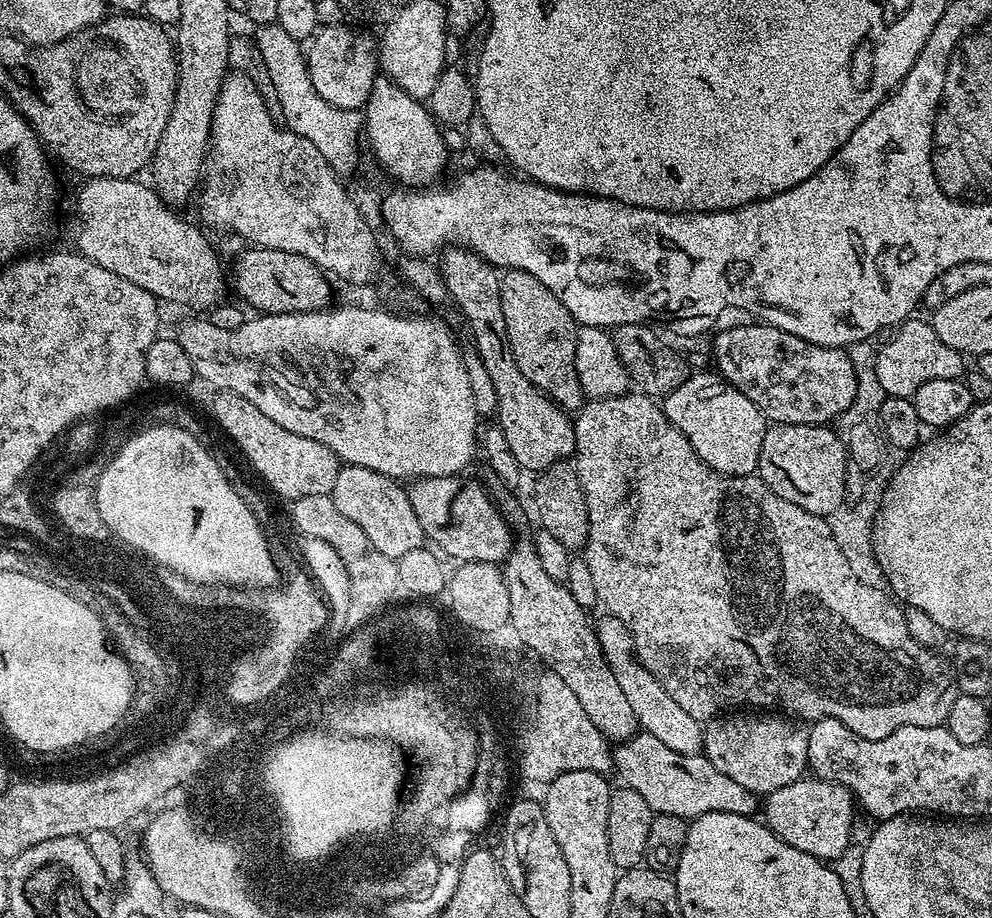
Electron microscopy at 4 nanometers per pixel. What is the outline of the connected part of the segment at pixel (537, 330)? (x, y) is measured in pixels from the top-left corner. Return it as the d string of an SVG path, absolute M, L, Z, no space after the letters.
M517 268L505 271L501 275L500 297L502 318L508 319L509 333L506 334L506 338L510 354L514 362L518 362L518 370L522 370L522 374L526 374L526 378L530 378L530 382L534 382L534 386L546 393L559 408L579 409L585 403L586 397L574 370L574 346L578 325L566 310L566 306L562 306L562 302L558 302L558 298L554 298L554 294L550 294L550 290L546 290L546 286L538 282L538 278L534 278L534 274L526 274Z

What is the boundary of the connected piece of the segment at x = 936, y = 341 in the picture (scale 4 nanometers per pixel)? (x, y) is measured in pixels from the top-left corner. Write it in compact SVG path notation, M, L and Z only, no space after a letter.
M909 318L893 331L890 339L883 341L875 353L876 384L884 396L911 397L918 386L931 382L933 378L961 379L965 375L965 357L958 350L946 346L938 334L934 334L927 319Z

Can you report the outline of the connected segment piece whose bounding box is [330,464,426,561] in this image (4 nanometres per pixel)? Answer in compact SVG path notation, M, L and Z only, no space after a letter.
M344 464L338 470L338 478L334 478L334 490L330 495L334 506L338 506L346 518L351 518L365 532L366 538L370 538L370 543L381 554L392 560L400 560L402 554L410 554L410 550L425 543L422 525L410 506L407 491L391 476L378 474L378 470L366 470L366 466Z

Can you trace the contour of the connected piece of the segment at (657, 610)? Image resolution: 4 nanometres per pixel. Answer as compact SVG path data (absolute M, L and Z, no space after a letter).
M629 390L614 398L588 400L575 413L572 429L576 435L574 467L582 482L588 515L588 540L584 543L582 555L588 563L592 588L604 603L603 611L622 621L632 635L632 646L640 664L646 666L658 682L662 682L666 694L670 694L670 698L674 698L686 714L707 722L725 710L735 709L732 708L735 704L757 704L760 710L793 712L788 714L801 716L796 717L801 721L808 720L804 722L837 720L867 740L881 740L906 726L939 728L947 721L952 701L946 697L953 689L944 664L909 643L900 604L892 607L879 592L866 590L856 583L848 564L845 564L840 552L836 552L836 544L820 520L812 520L812 516L805 515L802 506L792 508L792 502L778 498L778 494L774 494L774 490L770 490L759 475L727 476L703 464L686 434L668 421L663 407L653 397L639 391Z

